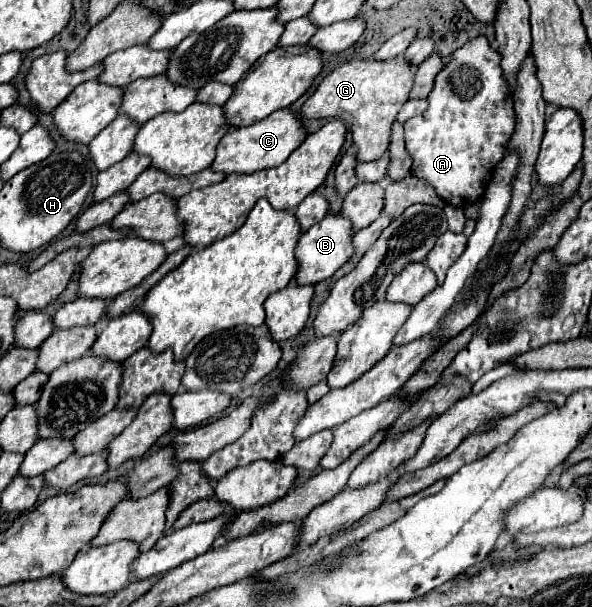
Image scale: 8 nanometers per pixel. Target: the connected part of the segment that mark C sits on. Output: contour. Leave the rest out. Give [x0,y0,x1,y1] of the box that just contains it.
[211,109,305,175]

